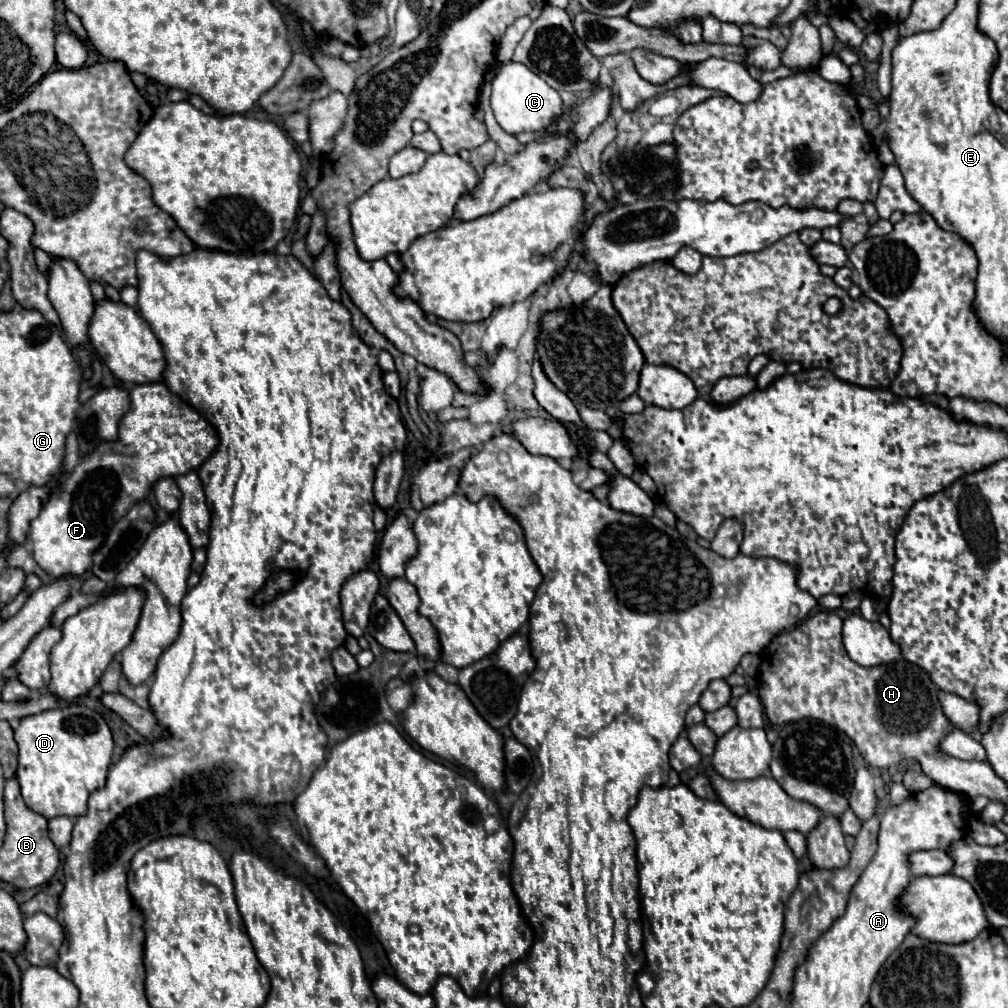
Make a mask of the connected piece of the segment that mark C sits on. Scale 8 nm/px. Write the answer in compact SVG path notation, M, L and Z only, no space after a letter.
M510 60L498 66L498 74L492 82L492 110L498 124L510 134L544 130L562 114L562 98L538 74L532 74L524 64Z

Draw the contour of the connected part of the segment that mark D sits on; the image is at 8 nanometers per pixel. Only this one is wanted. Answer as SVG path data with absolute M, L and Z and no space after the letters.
M68 704L64 708L52 708L52 710L44 710L40 714L22 718L14 736L16 736L14 740L16 740L18 750L20 750L16 778L20 782L22 798L24 798L26 806L30 810L42 814L48 820L56 818L56 816L68 816L68 818L84 816L86 806L88 806L86 804L88 796L94 790L104 788L108 768L112 764L114 740L112 740L110 728L104 722L104 718L86 706Z

